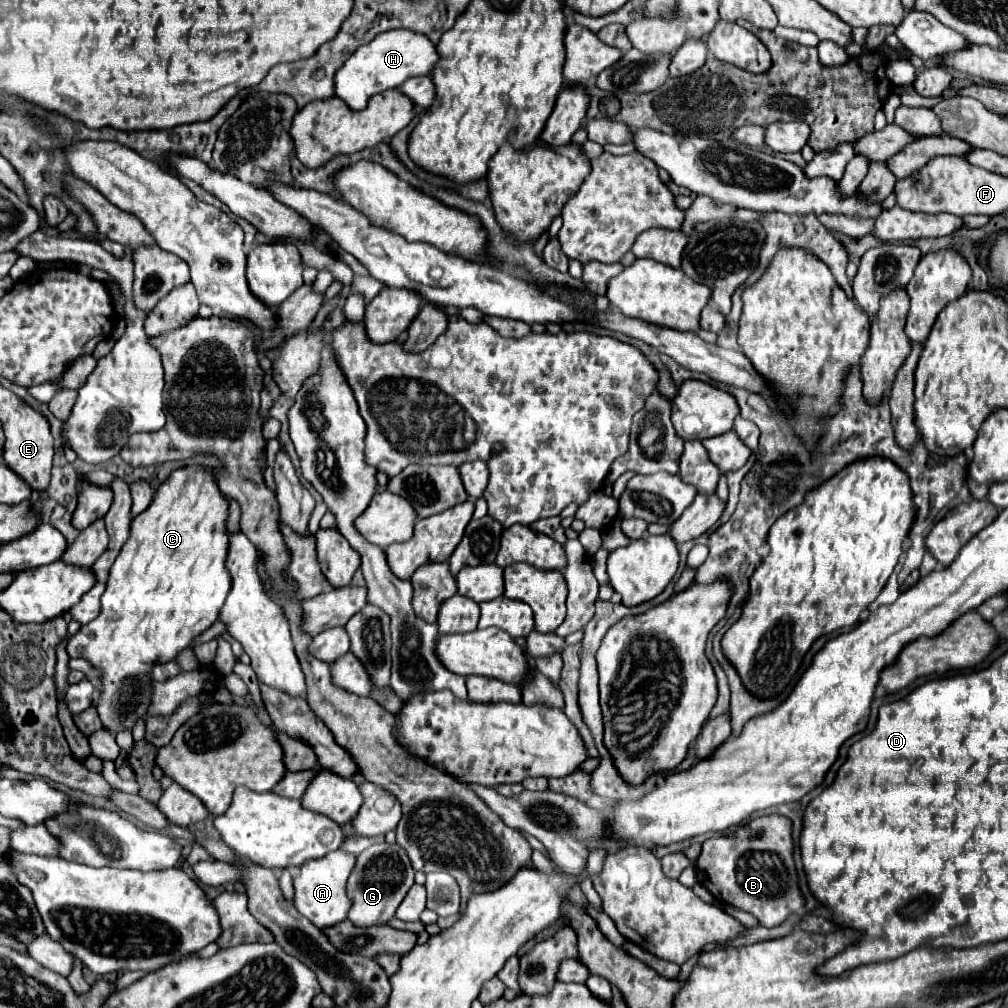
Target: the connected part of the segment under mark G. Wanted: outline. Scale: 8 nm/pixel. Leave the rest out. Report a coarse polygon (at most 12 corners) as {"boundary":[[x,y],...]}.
{"boundary":[[400,845],[358,855],[348,877],[358,927],[388,923],[412,885]]}

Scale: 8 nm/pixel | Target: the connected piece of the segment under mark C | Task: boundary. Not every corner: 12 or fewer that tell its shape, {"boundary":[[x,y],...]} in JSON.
{"boundary":[[190,465],[132,519],[100,615],[104,729],[146,717],[152,665],[218,619],[230,501]]}

